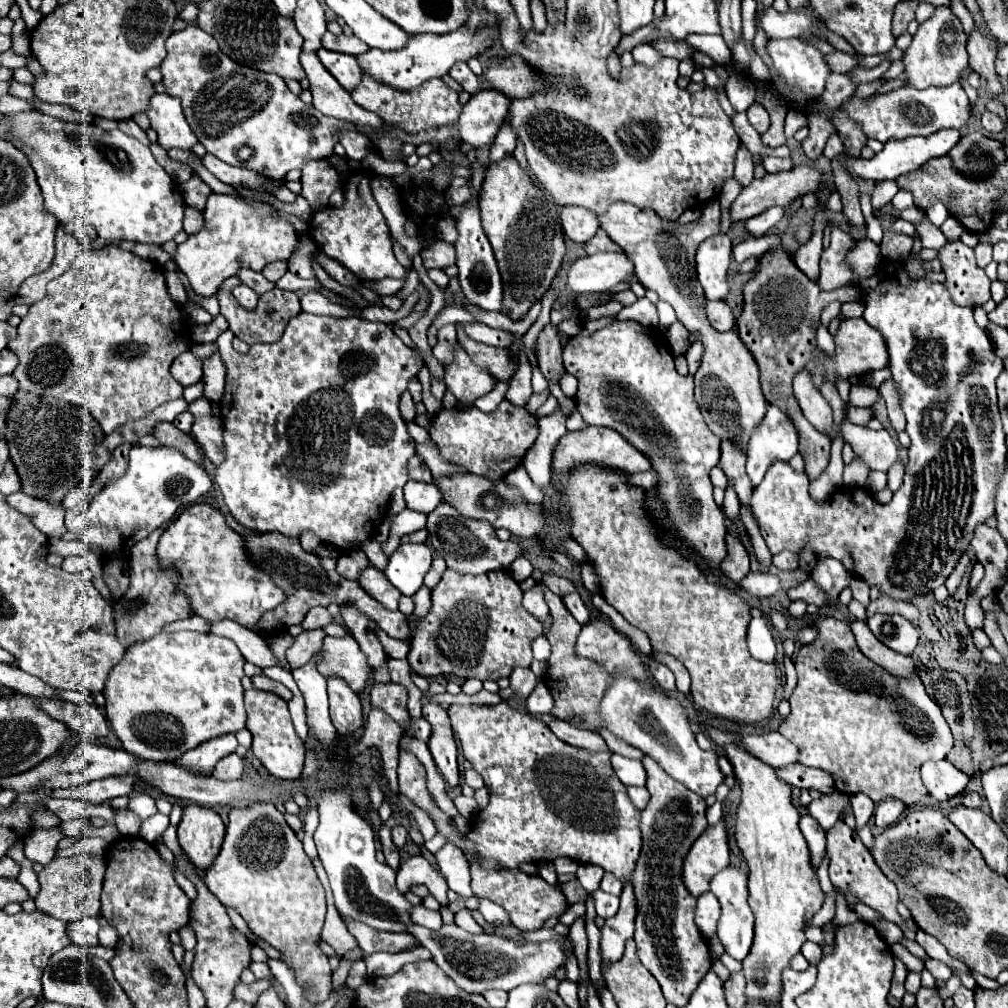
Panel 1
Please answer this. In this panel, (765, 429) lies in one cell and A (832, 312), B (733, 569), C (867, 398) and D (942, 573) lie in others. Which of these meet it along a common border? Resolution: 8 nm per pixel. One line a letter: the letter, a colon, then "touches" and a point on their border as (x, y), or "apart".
A: apart
B: apart
C: apart
D: touches (768, 468)

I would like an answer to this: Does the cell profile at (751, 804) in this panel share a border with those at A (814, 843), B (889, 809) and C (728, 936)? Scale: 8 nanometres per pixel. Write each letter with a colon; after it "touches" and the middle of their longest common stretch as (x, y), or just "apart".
A: touches (806, 841)
B: apart
C: touches (751, 912)

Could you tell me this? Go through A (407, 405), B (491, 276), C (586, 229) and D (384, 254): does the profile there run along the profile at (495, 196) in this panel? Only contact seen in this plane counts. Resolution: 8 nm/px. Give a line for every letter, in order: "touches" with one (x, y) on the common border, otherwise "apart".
A: apart
B: touches (493, 254)
C: touches (560, 222)
D: apart

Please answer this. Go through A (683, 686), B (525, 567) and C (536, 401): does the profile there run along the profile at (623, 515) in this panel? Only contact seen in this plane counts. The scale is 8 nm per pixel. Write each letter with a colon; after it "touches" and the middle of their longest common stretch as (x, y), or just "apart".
A: touches (681, 664)
B: apart
C: apart

